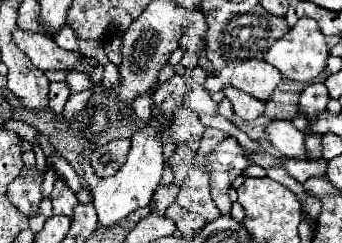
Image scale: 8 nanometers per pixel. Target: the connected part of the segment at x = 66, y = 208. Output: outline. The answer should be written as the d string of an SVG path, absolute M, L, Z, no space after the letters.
M57 178L57 182L55 182L51 200L53 200L53 214L73 218L73 208L77 204L77 198L75 198L73 190L61 178Z

